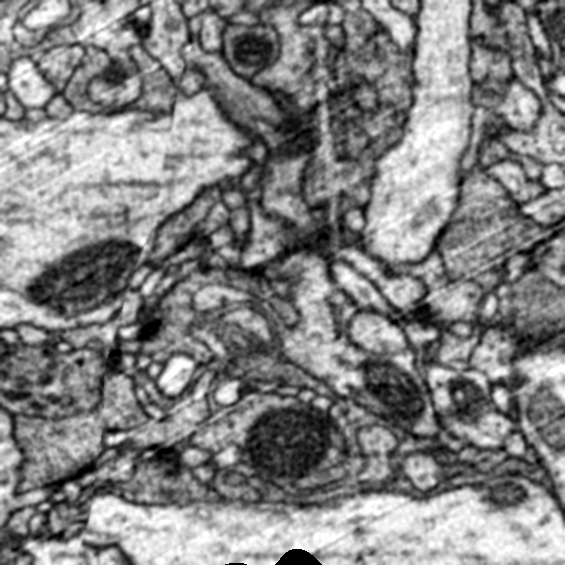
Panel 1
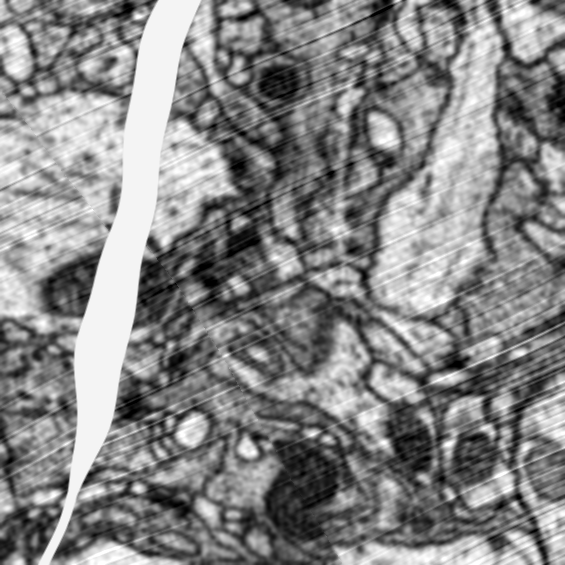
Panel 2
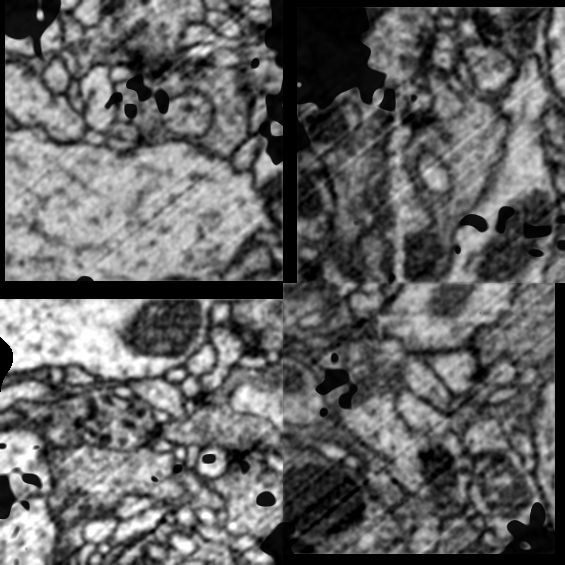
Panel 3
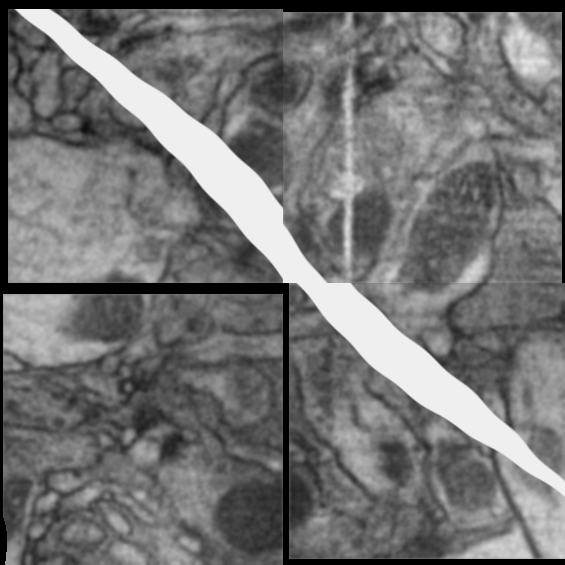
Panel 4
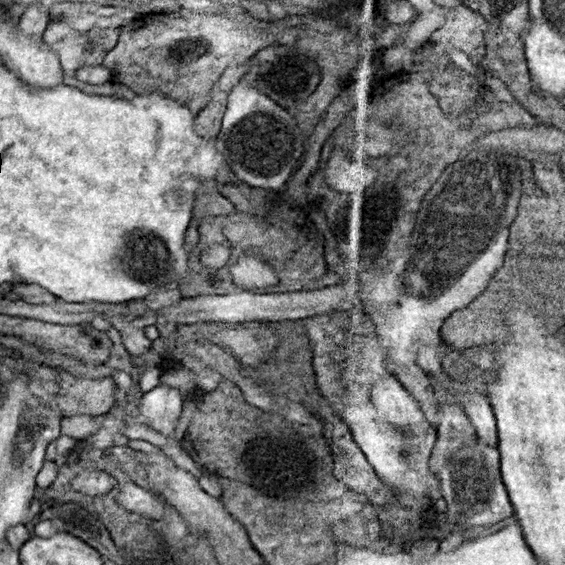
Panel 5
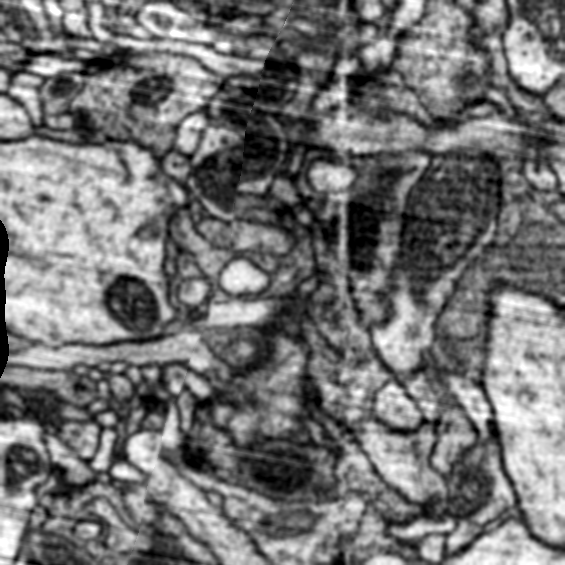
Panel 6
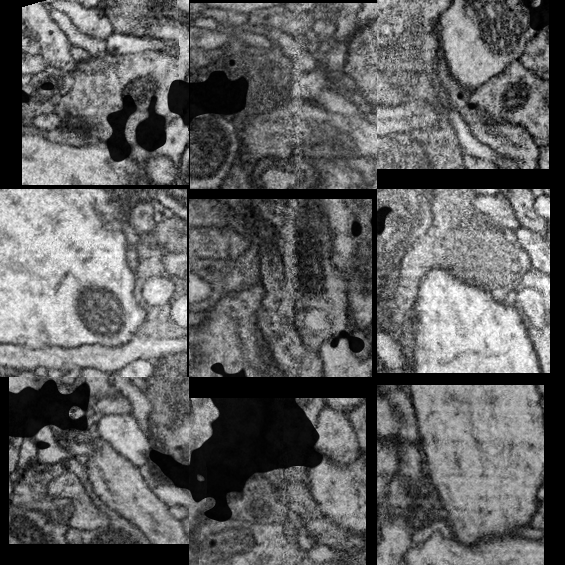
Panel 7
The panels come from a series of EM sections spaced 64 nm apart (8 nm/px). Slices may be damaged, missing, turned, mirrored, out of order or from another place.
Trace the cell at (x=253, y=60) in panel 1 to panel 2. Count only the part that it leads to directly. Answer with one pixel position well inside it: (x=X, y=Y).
(x=278, y=81)

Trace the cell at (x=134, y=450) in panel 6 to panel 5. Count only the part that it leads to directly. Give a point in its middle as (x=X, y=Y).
(x=163, y=407)

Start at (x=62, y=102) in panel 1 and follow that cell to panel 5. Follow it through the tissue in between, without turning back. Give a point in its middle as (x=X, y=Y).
(x=99, y=76)

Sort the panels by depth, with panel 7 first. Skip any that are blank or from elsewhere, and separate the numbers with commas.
7, 6, 5, 4, 3, 2, 1

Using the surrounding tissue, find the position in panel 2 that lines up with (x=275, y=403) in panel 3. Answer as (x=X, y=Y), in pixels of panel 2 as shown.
(x=232, y=349)

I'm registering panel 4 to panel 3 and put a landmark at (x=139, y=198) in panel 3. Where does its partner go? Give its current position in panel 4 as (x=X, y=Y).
(x=83, y=190)

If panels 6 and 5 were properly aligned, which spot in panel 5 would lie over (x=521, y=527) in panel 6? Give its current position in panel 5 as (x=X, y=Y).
(x=515, y=537)

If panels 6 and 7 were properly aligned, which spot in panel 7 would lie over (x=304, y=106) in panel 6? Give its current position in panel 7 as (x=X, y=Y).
(x=258, y=108)

